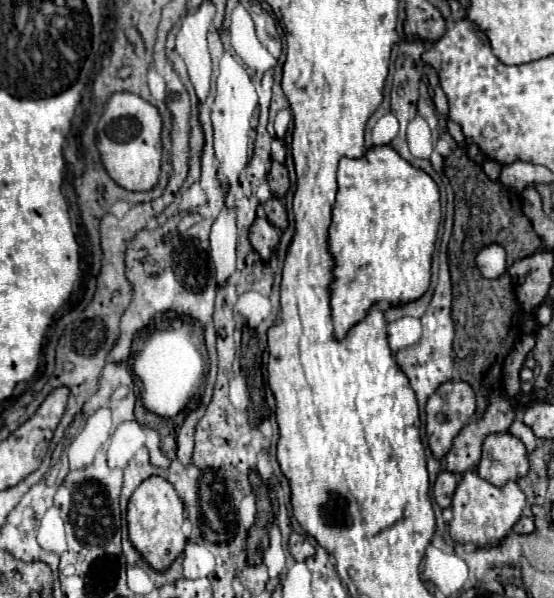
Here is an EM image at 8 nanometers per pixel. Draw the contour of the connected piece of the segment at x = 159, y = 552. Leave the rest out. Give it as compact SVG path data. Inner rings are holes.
M148 477L132 493L128 503L130 541L152 569L164 569L164 565L172 565L172 561L176 561L182 555L186 545L182 523L184 523L184 503L180 501L176 489L166 479Z

